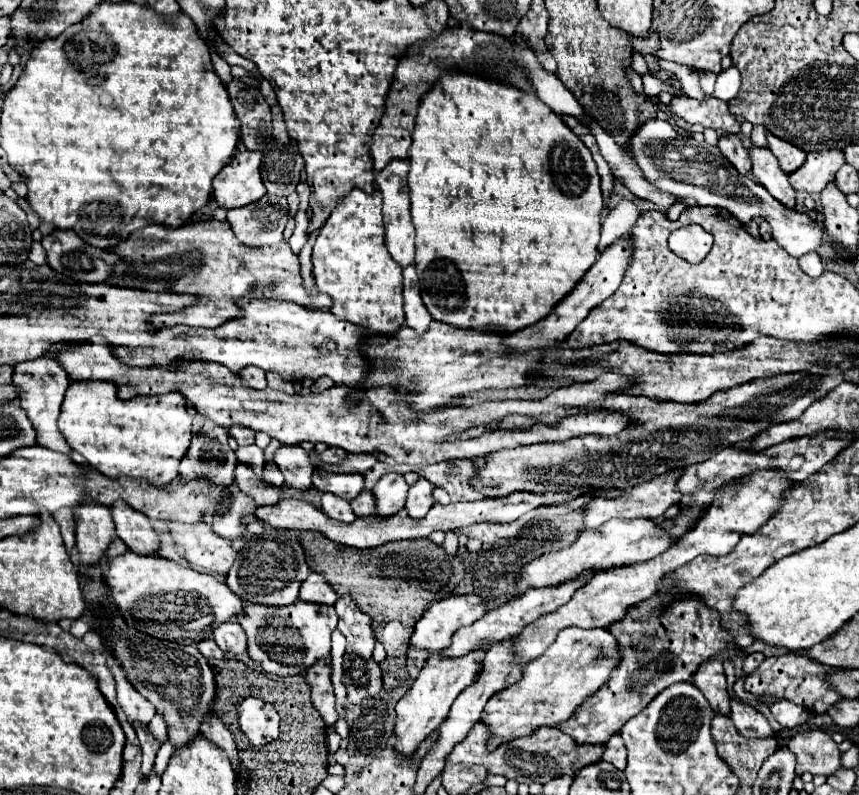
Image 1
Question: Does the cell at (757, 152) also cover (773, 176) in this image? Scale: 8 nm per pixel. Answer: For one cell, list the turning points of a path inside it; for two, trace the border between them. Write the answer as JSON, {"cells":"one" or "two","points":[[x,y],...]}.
{"cells":"one","points":[[773,165]]}

